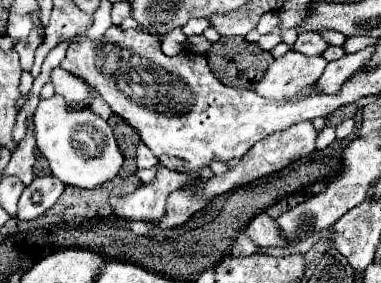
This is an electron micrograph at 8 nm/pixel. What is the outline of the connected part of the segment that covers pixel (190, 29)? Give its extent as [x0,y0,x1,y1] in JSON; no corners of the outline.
[182,18,210,36]

